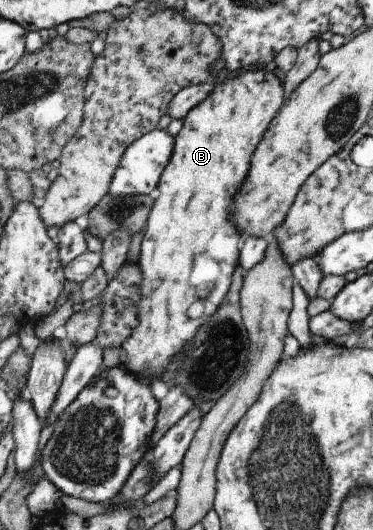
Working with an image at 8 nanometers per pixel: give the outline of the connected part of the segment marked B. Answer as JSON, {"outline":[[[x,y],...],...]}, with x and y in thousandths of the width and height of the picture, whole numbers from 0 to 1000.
{"outline":[[[662,132],[627,149],[579,158],[579,164],[566,183],[501,217],[488,245],[472,255],[466,292],[434,338],[426,338],[429,368],[394,417],[373,489],[383,511],[378,530],[389,526],[389,538],[378,538],[378,617],[362,621],[340,647],[330,643],[340,670],[330,689],[367,708],[399,711],[410,692],[426,700],[448,696],[485,655],[517,640],[534,617],[587,583],[641,500],[651,447],[619,421],[625,368],[668,334],[673,296],[724,243],[737,211],[753,202],[761,168],[753,168],[737,138],[705,132]]]}

